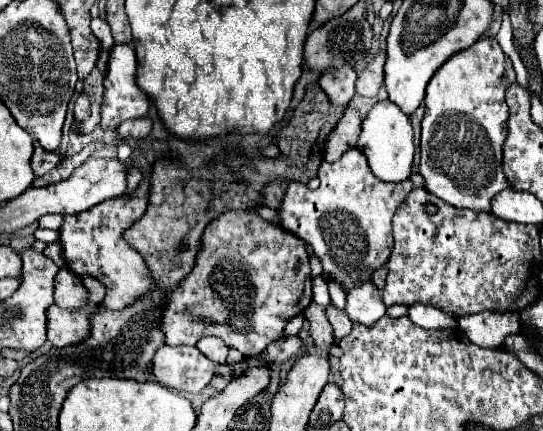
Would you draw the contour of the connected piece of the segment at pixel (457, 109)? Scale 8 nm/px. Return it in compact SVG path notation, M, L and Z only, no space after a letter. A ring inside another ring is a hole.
M482 38L470 48L452 56L430 80L424 98L424 118L422 118L422 140L420 140L420 176L424 178L424 188L442 198L454 208L468 208L478 212L490 212L492 198L508 188L508 180L502 172L502 144L506 140L506 120L508 106L504 102L506 86L516 80L510 60L500 50L494 38Z

